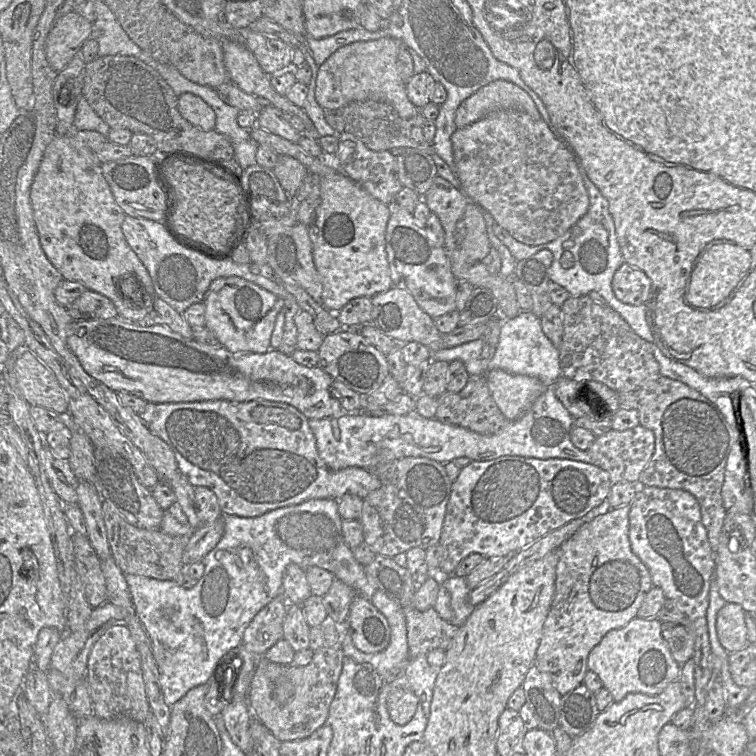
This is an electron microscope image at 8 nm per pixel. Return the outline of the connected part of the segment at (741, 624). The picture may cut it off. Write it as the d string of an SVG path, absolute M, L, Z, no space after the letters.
M726 603L717 614L717 636L722 647L729 653L751 645L747 639L745 611L738 604Z

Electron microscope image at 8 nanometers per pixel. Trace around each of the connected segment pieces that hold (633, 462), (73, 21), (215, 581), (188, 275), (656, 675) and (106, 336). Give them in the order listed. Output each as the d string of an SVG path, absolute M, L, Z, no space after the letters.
M639 424L625 431L611 429L607 433L596 437L589 447L588 453L592 458L592 464L607 471L611 483L614 484L618 482L639 482L639 477L650 461L654 450L654 433Z
M75 11L56 21L46 39L46 56L51 67L60 72L90 38L93 23Z
M312 499L302 502L293 506L286 506L271 510L263 515L256 517L240 517L236 515L222 515L224 520L225 529L222 538L204 558L205 564L204 574L197 584L190 589L182 587L177 581L174 580L158 580L154 578L138 576L135 574L125 574L126 582L128 584L133 603L137 612L137 615L145 628L151 643L160 643L163 645L166 651L166 657L162 667L159 670L160 685L164 697L164 701L167 705L172 706L178 700L180 700L190 689L205 684L209 681L211 676L215 673L220 660L232 649L238 647L242 643L242 637L245 629L248 627L253 618L259 613L259 611L271 602L275 597L283 593L283 574L286 567L291 564L297 564L302 569L306 570L311 566L318 566L331 572L335 578L341 580L346 585L351 587L357 595L361 595L368 600L371 600L373 594L377 590L375 585L372 585L365 573L364 566L356 561L352 549L346 544L342 534L342 521L343 519L338 512L337 499Z
M126 215L121 229L126 242L148 271L153 283L155 296L161 298L180 314L183 314L191 305L202 302L210 284L215 279L222 277L241 277L283 300L286 297L292 297L276 282L251 273L249 264L237 264L232 258L221 261L213 260L181 246L169 236L160 222Z
M633 618L627 625L606 633L588 656L588 670L596 673L614 702L629 693L657 695L671 682L679 679L681 666L673 659L662 637L662 622L658 618Z
M120 318L73 321L68 327L67 345L83 369L115 392L135 394L146 402L178 403L209 400L247 402L257 399L283 402L297 408L308 419L338 418L344 410L332 395L333 378L321 367L298 364L291 355L277 349L266 353L230 352L223 346L209 346L187 339L165 325L140 325Z

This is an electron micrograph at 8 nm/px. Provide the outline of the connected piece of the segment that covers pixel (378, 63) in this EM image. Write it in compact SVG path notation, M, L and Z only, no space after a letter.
M383 37L377 40L360 41L336 50L319 67L315 97L324 110L336 110L355 101L375 100L390 103L402 118L412 118L421 109L408 98L406 84L397 66L397 57L405 43L397 38Z

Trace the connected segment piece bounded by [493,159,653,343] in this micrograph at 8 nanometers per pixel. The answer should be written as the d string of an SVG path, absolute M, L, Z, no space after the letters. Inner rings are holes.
M577 159L580 175L589 195L589 208L572 227L555 240L540 245L526 245L514 239L507 230L499 224L493 224L495 235L509 249L516 261L531 257L537 252L547 249L552 252L553 260L547 268L550 281L564 287L572 297L588 295L591 291L599 293L612 309L618 312L629 324L631 329L647 342L653 342L653 337L646 323L646 305L633 306L620 301L612 289L612 280L616 270L624 263L624 259L617 241L615 225L609 212L607 199L601 194L595 184L589 179L583 166ZM569 251L573 256L573 265L563 268L560 263L561 255Z

